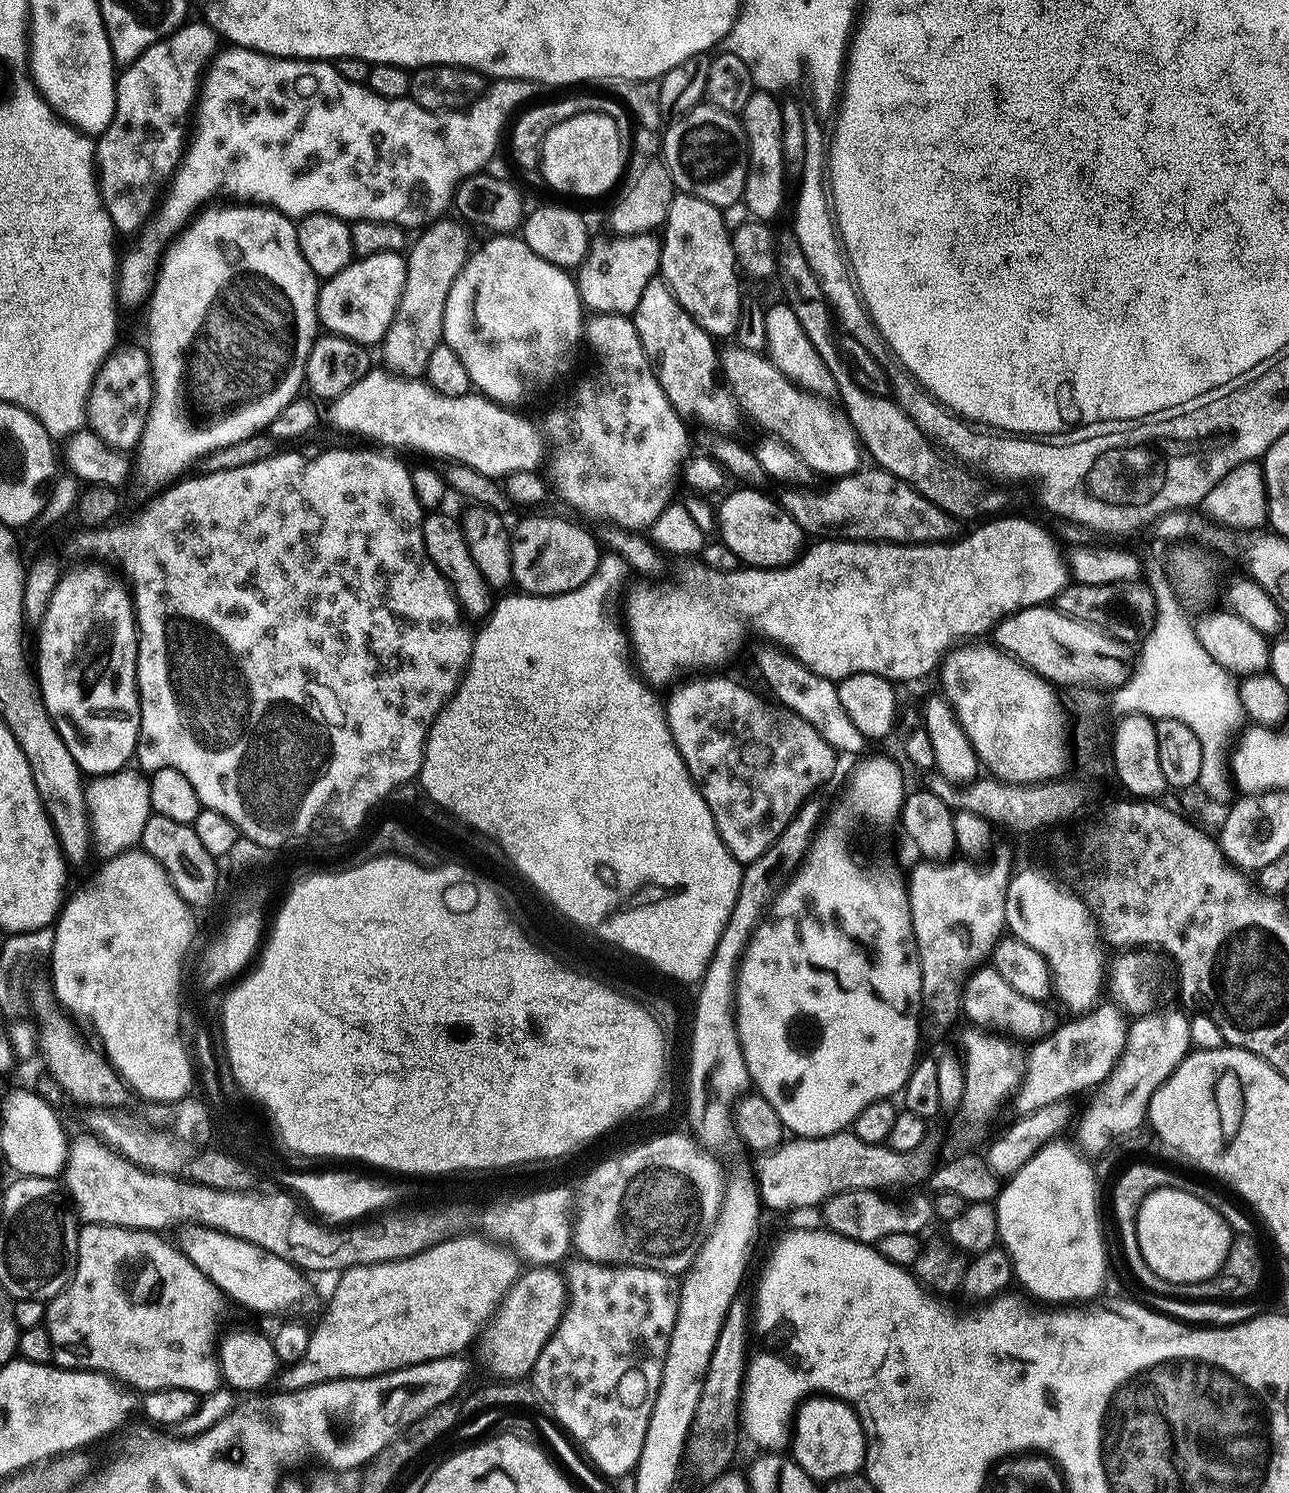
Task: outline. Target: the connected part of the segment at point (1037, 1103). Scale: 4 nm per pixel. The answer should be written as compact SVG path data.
M1100 1004L1093 1012L1068 1020L1053 1032L1051 1029L1029 1047L1033 1048L1028 1052L1026 1064L1032 1067L1032 1072L1026 1068L1022 1072L1025 1113L1067 1101L1067 1096L1076 1096L1103 1083L1123 1053L1130 1025L1125 1013L1117 1005L1116 1008L1112 1004Z

